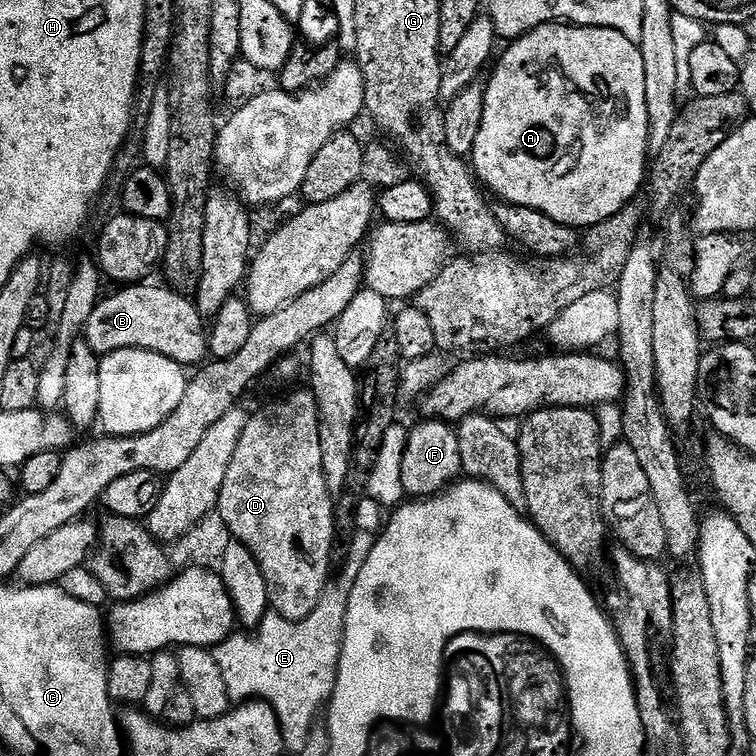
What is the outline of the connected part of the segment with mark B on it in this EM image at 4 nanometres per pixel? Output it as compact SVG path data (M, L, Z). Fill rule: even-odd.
M141 282L121 287L116 290L120 292L105 300L103 297L82 326L86 347L101 357L118 350L141 348L162 354L181 366L203 365L206 360L206 340L203 335L200 337L202 317L199 310L187 295L166 286L161 287L155 288L152 282Z

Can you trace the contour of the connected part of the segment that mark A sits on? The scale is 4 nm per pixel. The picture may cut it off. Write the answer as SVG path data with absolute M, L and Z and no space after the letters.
M544 24L533 32L527 32L507 45L504 57L496 64L492 77L486 80L484 109L478 138L470 157L470 167L485 189L497 192L505 205L533 208L548 215L555 223L568 225L571 229L587 230L601 224L629 207L646 184L646 169L650 164L648 150L648 115L646 114L646 66L642 62L637 41L605 28L582 28L570 24Z

